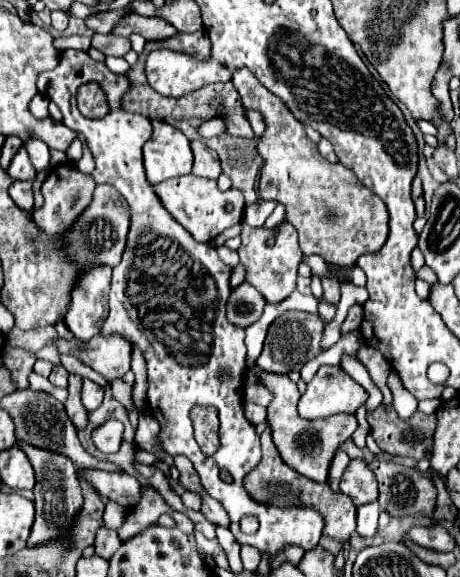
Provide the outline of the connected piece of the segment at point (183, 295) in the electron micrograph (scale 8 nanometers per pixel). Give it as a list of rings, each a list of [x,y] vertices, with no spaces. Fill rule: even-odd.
[[[66,49],[60,55],[60,63],[56,69],[40,73],[36,81],[38,91],[54,101],[62,115],[64,115],[64,125],[80,133],[82,139],[88,141],[90,151],[94,153],[96,159],[96,169],[94,169],[94,179],[96,183],[108,183],[114,185],[122,197],[128,201],[130,211],[132,211],[132,227],[128,233],[126,241],[126,251],[122,261],[114,267],[112,275],[112,289],[110,289],[110,313],[104,319],[100,327],[100,335],[120,335],[128,339],[130,343],[138,345],[142,349],[142,355],[146,359],[148,367],[148,405],[152,409],[152,415],[160,421],[162,431],[160,431],[160,441],[166,449],[168,455],[186,455],[192,463],[194,469],[200,475],[200,481],[204,489],[208,491],[210,497],[222,503],[230,517],[230,531],[236,537],[238,543],[246,543],[256,547],[262,555],[268,555],[272,561],[282,549],[290,545],[298,545],[302,549],[312,549],[318,545],[324,521],[318,511],[314,509],[278,509],[278,507],[266,507],[256,501],[252,501],[244,487],[242,479],[244,475],[256,467],[260,461],[260,437],[256,435],[254,425],[244,417],[244,407],[242,407],[242,373],[246,371],[246,345],[244,345],[244,329],[228,323],[226,319],[226,301],[232,293],[230,287],[230,275],[232,267],[222,263],[216,255],[216,249],[210,243],[198,243],[180,223],[172,219],[172,215],[162,207],[158,201],[152,185],[148,185],[144,167],[142,167],[142,145],[150,139],[152,135],[152,123],[136,113],[128,113],[122,109],[122,97],[130,87],[128,77],[112,73],[104,63],[94,61],[86,51],[78,49]],[[88,81],[98,81],[110,103],[110,113],[102,119],[88,119],[84,117],[78,107],[76,107],[76,89]],[[218,373],[226,373],[224,379],[218,379]],[[196,405],[216,405],[220,411],[220,423],[222,423],[222,433],[220,433],[220,447],[214,455],[204,455],[200,447],[196,447],[196,439],[192,437],[192,419],[190,411]],[[228,471],[232,475],[232,483],[226,483],[220,479],[220,473]],[[244,515],[254,515],[260,521],[260,533],[256,535],[244,535],[240,531],[240,519]]]

